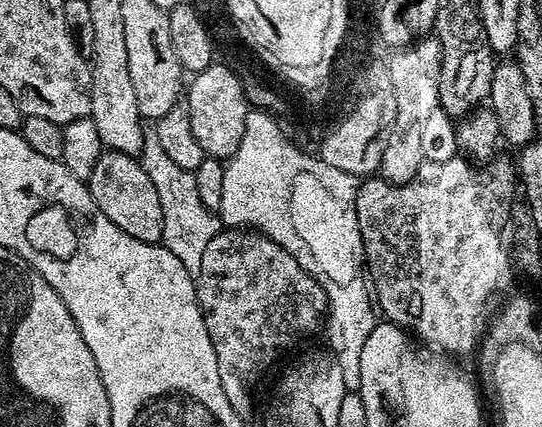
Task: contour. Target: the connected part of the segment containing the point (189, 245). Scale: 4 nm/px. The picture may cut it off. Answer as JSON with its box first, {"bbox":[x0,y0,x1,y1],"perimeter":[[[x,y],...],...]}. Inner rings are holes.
{"bbox":[139,130,223,277],"perimeter":[[[146,130],[139,158],[147,177],[151,177],[151,185],[155,185],[155,193],[159,193],[159,205],[163,205],[161,243],[171,253],[175,253],[175,257],[179,257],[183,269],[187,269],[189,275],[196,277],[203,265],[203,253],[211,237],[222,231],[223,224],[200,200],[193,172],[179,169],[179,165],[175,165],[175,161],[171,161],[171,157],[167,157],[167,152],[159,146],[156,130]]]}

